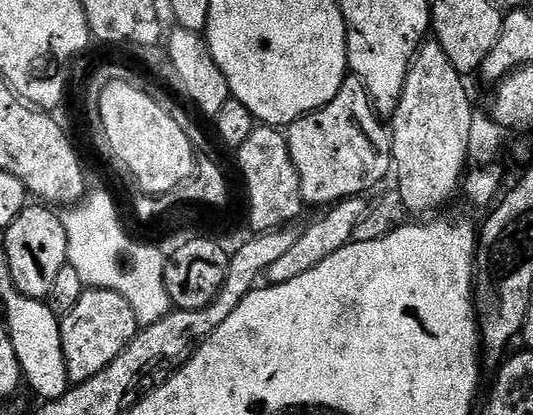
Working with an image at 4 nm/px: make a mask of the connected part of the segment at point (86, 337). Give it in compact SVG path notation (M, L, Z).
M104 288L83 290L82 296L74 308L60 319L62 324L62 348L66 372L71 384L88 381L88 377L96 377L132 341L132 337L140 330L136 314L131 305L120 295Z

